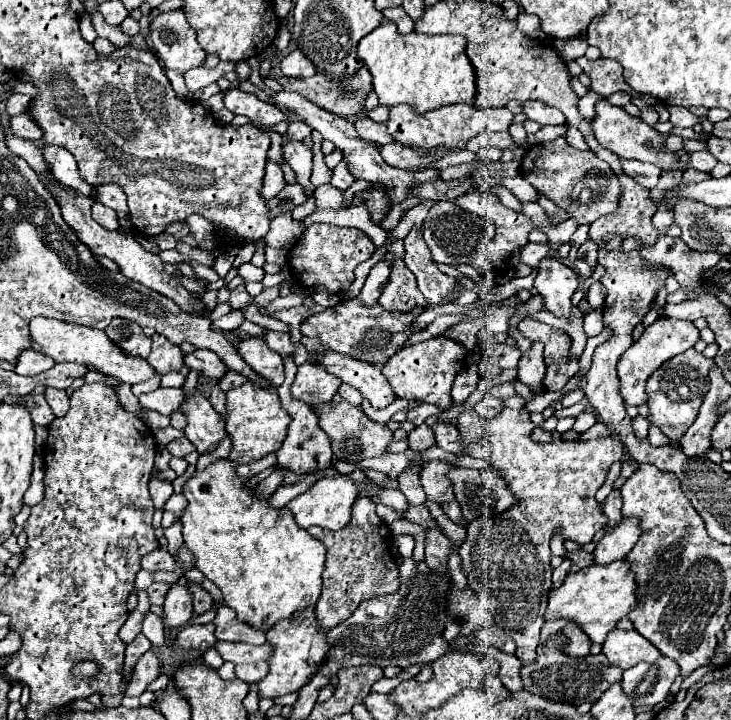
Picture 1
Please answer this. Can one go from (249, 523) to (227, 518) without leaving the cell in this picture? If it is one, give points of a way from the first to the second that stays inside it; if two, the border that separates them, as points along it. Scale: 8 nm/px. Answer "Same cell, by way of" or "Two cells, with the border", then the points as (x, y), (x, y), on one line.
Same cell, by way of (238, 517)

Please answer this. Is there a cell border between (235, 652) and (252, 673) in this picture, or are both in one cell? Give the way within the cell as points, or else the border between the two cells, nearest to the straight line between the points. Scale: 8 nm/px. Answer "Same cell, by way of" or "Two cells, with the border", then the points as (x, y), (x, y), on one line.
Two cells, with the border (235, 665), (244, 665), (249, 663), (258, 663), (259, 661), (267, 661)

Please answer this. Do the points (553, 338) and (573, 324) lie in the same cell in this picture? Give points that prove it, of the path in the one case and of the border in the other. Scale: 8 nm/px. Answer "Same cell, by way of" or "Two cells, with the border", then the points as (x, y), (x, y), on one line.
Two cells, with the border (530, 317), (531, 319), (549, 324), (551, 327), (566, 331), (571, 339), (571, 353), (576, 357), (580, 357)

